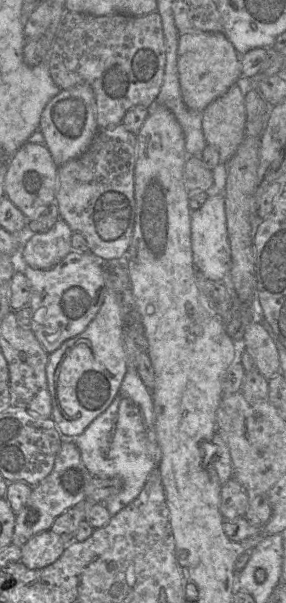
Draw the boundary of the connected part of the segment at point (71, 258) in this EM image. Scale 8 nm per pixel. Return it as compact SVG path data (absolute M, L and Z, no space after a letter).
M72 250L50 269L36 269L25 264L18 268L30 281L31 330L48 354L84 331L98 313L106 296L102 261L106 260L89 251Z

